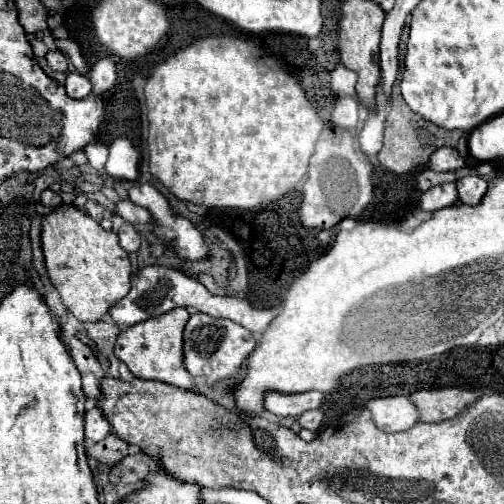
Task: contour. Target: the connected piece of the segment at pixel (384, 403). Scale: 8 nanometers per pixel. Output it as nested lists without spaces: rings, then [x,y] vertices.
[[[404,395],[376,397],[368,401],[366,407],[372,413],[372,421],[376,423],[376,427],[384,433],[406,431],[418,423],[418,411]]]

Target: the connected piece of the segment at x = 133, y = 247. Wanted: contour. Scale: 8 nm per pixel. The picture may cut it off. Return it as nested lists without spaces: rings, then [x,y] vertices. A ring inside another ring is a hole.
[[[124,223],[124,225],[120,227],[118,237],[120,237],[120,245],[122,245],[128,253],[138,251],[138,247],[140,247],[140,235],[138,235],[138,231],[136,231],[130,223]]]

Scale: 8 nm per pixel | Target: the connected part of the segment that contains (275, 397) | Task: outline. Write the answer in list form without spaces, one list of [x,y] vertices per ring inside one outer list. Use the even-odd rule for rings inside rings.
[[[310,391],[302,395],[282,395],[282,393],[268,393],[264,399],[266,411],[280,415],[280,417],[300,417],[308,409],[318,409],[324,403],[324,393]]]

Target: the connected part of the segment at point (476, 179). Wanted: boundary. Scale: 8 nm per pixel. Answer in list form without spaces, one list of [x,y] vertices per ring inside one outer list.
[[[468,175],[456,181],[456,189],[458,189],[458,199],[464,205],[478,205],[478,201],[482,201],[488,189],[488,183],[480,175]]]

